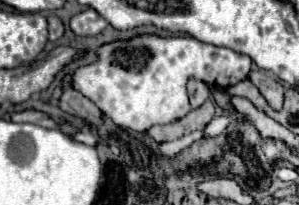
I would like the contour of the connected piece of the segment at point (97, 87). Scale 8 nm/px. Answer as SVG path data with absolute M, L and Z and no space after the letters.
M136 36L132 40L118 40L112 44L104 44L98 50L98 62L90 66L82 66L74 74L74 88L90 98L102 114L106 114L116 126L134 130L134 132L146 132L154 124L170 124L182 116L186 116L191 110L186 85L194 76L196 80L202 80L208 84L218 84L222 88L238 84L240 80L248 78L252 60L244 54L238 54L230 48L220 48L212 44L204 44L190 36Z

